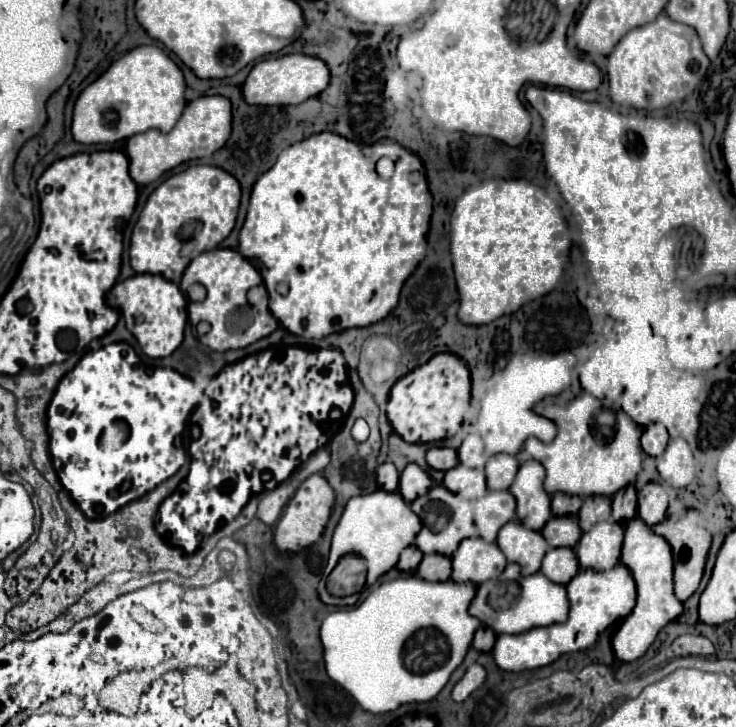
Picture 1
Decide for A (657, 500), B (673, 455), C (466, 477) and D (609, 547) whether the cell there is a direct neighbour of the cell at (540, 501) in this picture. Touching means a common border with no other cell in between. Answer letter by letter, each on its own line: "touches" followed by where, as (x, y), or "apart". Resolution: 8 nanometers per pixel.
A: apart
B: apart
C: apart
D: apart

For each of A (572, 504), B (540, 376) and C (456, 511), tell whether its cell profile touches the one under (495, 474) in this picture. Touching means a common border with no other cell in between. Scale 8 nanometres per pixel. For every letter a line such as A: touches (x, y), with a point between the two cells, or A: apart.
A: apart
B: touches (504, 452)
C: apart

